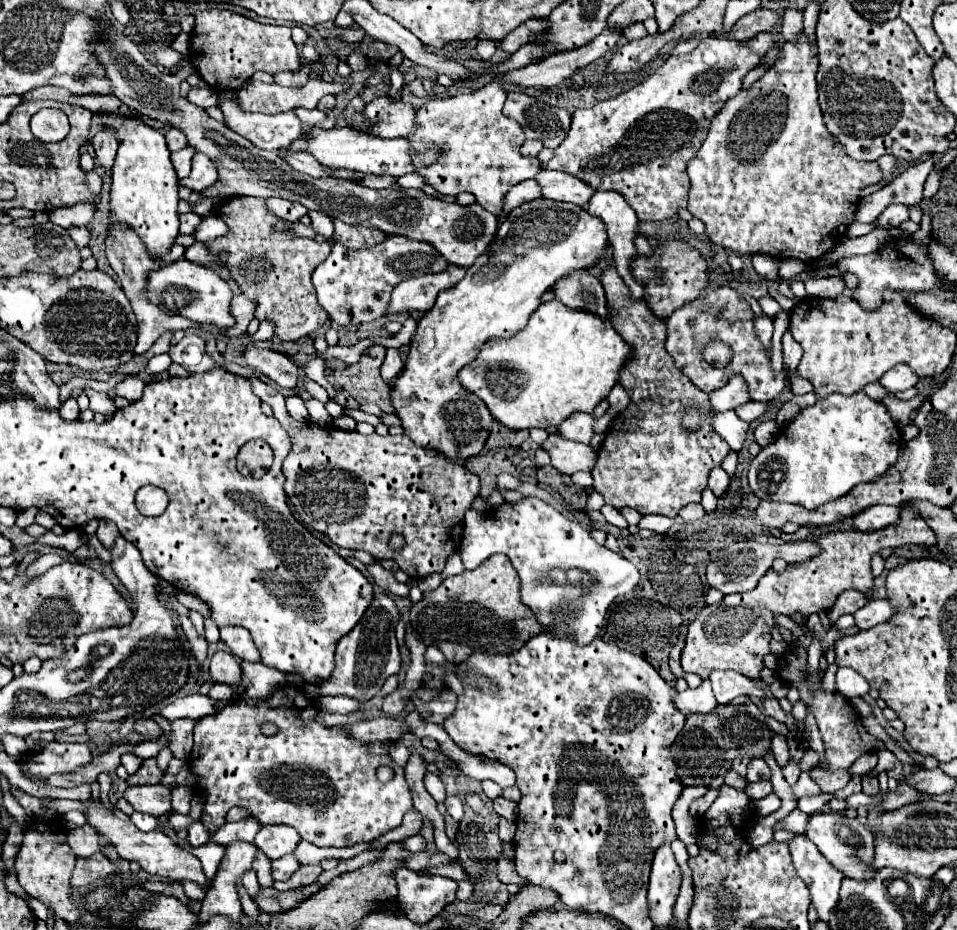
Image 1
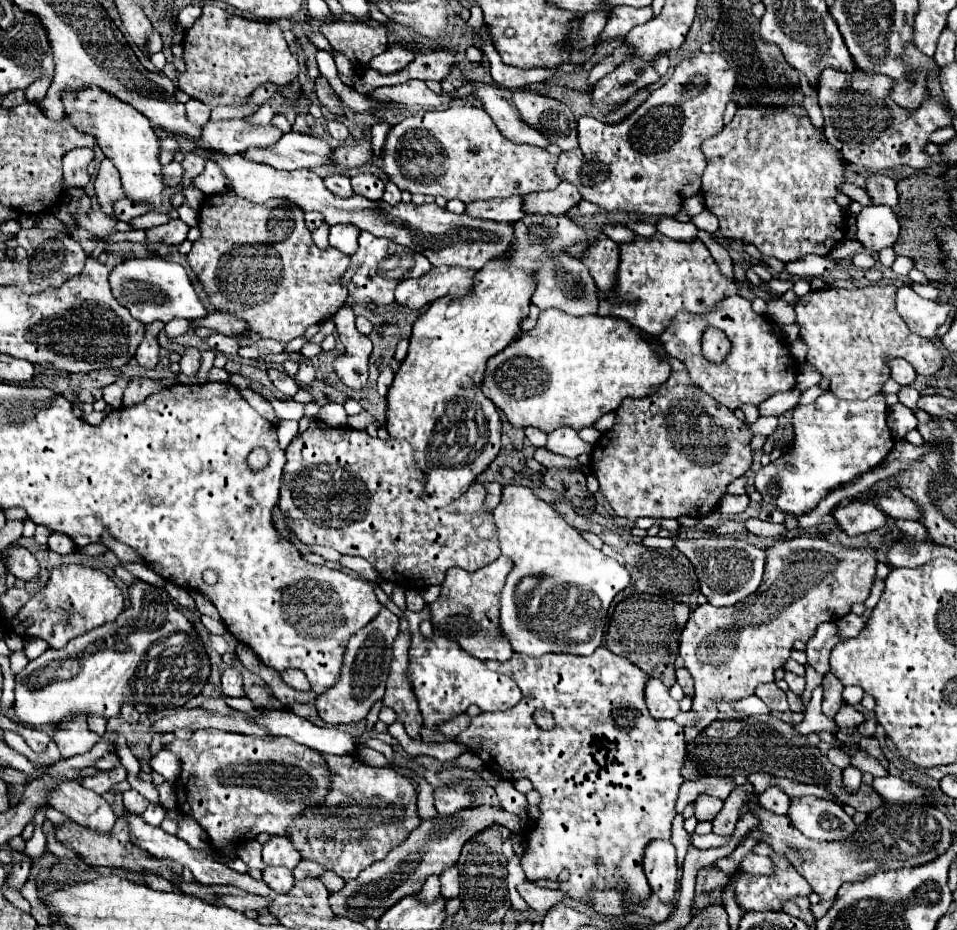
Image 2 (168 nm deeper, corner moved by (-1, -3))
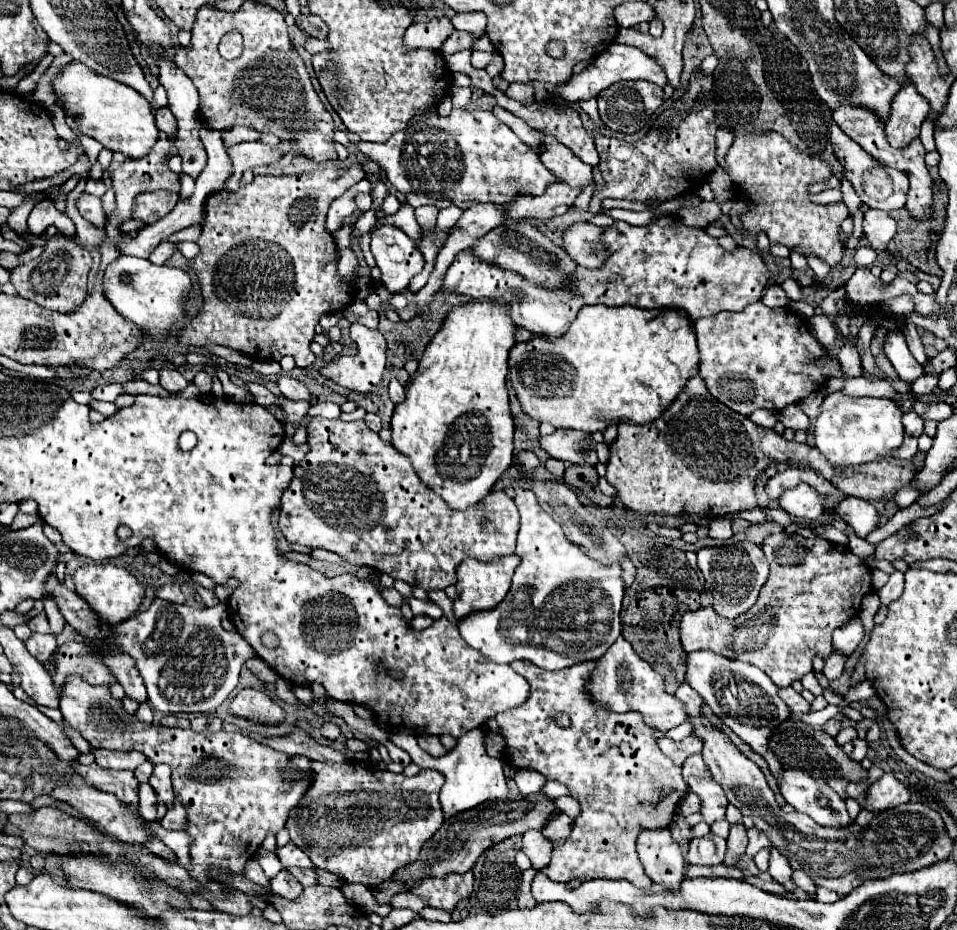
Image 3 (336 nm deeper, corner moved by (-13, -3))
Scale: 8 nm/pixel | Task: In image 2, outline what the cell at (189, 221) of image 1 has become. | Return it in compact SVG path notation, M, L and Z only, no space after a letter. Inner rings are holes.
M170 219L166 225L148 229L146 231L146 237L150 241L148 251L154 247L154 241L162 241L162 243L168 243L168 245L180 245L182 241L186 241L188 229L190 227L184 221L180 221L180 219Z

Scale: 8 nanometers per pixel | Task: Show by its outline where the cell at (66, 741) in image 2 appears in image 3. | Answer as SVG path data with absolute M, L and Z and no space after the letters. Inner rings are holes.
M68 677L66 685L62 687L60 697L60 711L64 719L82 733L82 737L100 749L118 749L118 751L140 751L152 763L166 763L172 767L172 785L174 793L180 797L180 803L186 809L186 827L184 831L192 837L190 843L190 859L192 869L188 871L198 885L210 885L216 881L210 871L226 871L226 873L244 873L244 865L252 859L262 845L268 833L278 833L290 809L302 799L312 783L310 773L310 759L306 757L290 757L286 753L274 751L268 745L262 745L248 735L242 733L226 733L226 731L202 731L194 733L192 729L180 727L156 727L140 723L136 713L128 715L122 707L122 701L114 699L110 689L106 687L92 687L82 677Z

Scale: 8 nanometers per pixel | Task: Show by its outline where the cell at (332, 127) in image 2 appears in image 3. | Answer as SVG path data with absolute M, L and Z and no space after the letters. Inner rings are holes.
M454 109L452 113L450 113L450 117L440 117L440 115L422 115L422 117L414 117L412 121L410 121L410 125L404 129L404 131L398 131L398 133L394 133L384 145L370 145L370 143L364 143L364 141L360 141L360 143L356 143L356 147L368 157L368 159L372 159L374 163L378 163L384 171L386 171L386 175L388 175L388 181L398 189L398 191L402 191L402 193L422 193L422 195L428 195L428 197L432 197L432 199L450 199L456 207L460 207L462 211L464 209L468 209L470 205L474 205L474 203L496 203L496 205L508 205L516 195L542 195L544 193L544 189L548 187L548 185L552 185L552 183L556 183L558 179L542 165L542 161L540 161L540 157L534 153L534 151L530 151L518 137L516 137L516 133L508 127L508 125L504 125L494 113L490 113L490 111L468 111L468 109L464 109L464 111L460 111L460 109Z

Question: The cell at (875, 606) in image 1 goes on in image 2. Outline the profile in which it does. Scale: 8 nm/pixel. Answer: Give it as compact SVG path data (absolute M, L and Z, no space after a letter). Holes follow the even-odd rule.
M848 613L846 617L840 617L836 623L838 623L838 631L840 631L840 637L842 639L856 637L866 627L866 619L864 617L858 617L854 613Z

